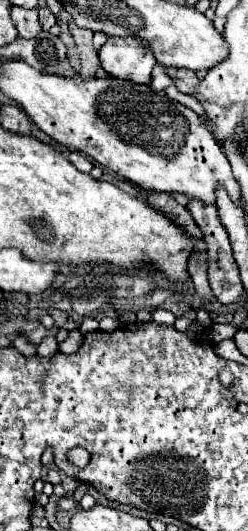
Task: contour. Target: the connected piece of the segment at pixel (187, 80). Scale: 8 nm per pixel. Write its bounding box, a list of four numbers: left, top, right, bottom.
[165,67,199,95]

